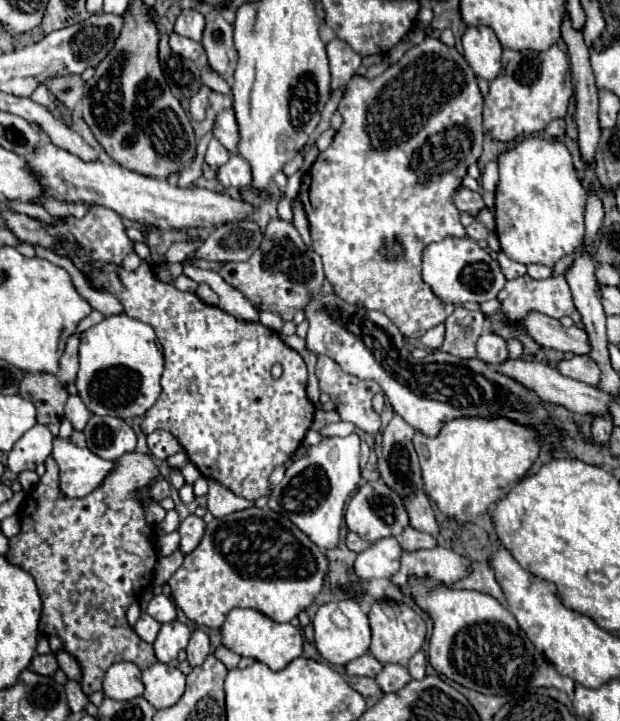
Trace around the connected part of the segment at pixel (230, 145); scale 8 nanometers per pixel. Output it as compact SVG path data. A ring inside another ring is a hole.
M231 108L219 112L219 118L215 120L215 126L213 126L213 136L215 136L229 152L237 152L239 132L237 132L235 114L233 114Z

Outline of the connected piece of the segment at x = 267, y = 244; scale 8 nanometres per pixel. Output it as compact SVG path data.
M269 222L261 246L251 254L247 262L227 262L219 270L221 278L245 294L245 298L257 310L269 310L279 314L283 320L293 320L295 312L301 310L311 294L321 290L325 280L319 254L309 248L291 222Z

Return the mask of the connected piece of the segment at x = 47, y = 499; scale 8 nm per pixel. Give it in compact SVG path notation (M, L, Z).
M131 452L115 460L115 468L91 494L83 498L57 498L57 462L53 456L45 460L45 466L47 472L21 506L21 532L9 540L9 552L5 558L35 578L43 600L39 632L45 636L57 634L61 638L65 652L69 652L81 664L81 688L89 696L101 690L103 674L111 664L125 660L145 670L157 662L153 646L143 642L133 632L133 628L127 624L125 612L129 604L137 600L141 586L149 586L153 566L157 562L153 528L145 520L145 508L151 502L159 502L161 498L169 496L171 484L161 476L159 468L147 454Z

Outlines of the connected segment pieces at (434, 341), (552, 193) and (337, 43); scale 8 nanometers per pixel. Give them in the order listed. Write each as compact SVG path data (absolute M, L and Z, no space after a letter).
M439 324L439 326L427 330L427 332L421 336L421 344L423 344L425 348L437 350L437 348L441 348L441 344L443 344L443 336L445 336L445 326Z
M525 136L499 156L499 182L495 190L495 222L501 250L521 264L545 264L553 266L561 256L571 254L585 236L583 212L587 190L577 178L571 152L559 140L547 140L541 136Z
M335 38L327 44L327 56L329 56L329 66L331 66L331 88L341 88L345 86L361 66L361 56L347 46L347 42Z

